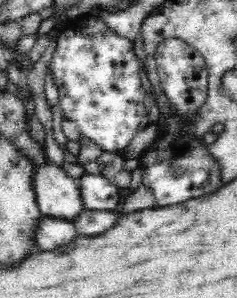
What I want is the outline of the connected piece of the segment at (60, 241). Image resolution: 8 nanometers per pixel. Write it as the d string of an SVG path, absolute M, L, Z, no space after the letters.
M42 216L35 226L33 241L41 242L41 250L55 250L75 240L77 235L73 221Z

